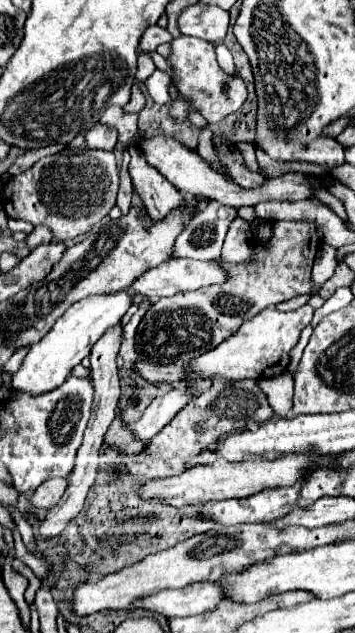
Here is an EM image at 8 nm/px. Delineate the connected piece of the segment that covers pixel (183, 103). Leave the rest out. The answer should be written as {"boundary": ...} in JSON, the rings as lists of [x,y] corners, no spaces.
{"boundary":[[[181,35],[171,41],[171,53],[167,57],[167,63],[173,69],[173,85],[177,87],[177,99],[171,101],[169,117],[177,123],[183,123],[189,119],[191,111],[197,111],[205,117],[209,125],[223,121],[227,115],[235,113],[247,99],[247,89],[241,77],[237,75],[227,75],[217,59],[215,59],[215,49],[211,43]]]}

